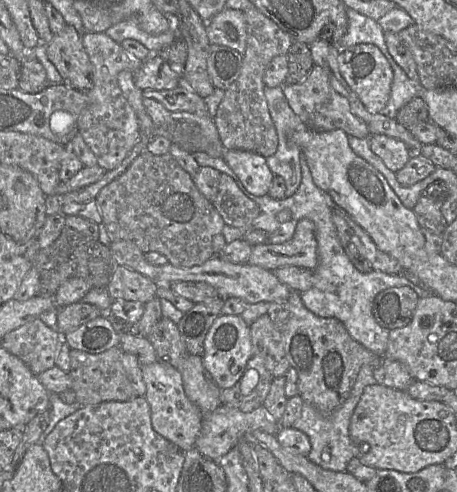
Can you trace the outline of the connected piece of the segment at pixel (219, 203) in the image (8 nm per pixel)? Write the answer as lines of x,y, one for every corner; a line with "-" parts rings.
225,173
220,175
218,192
211,204
226,225
236,228
249,227
260,214
259,206

